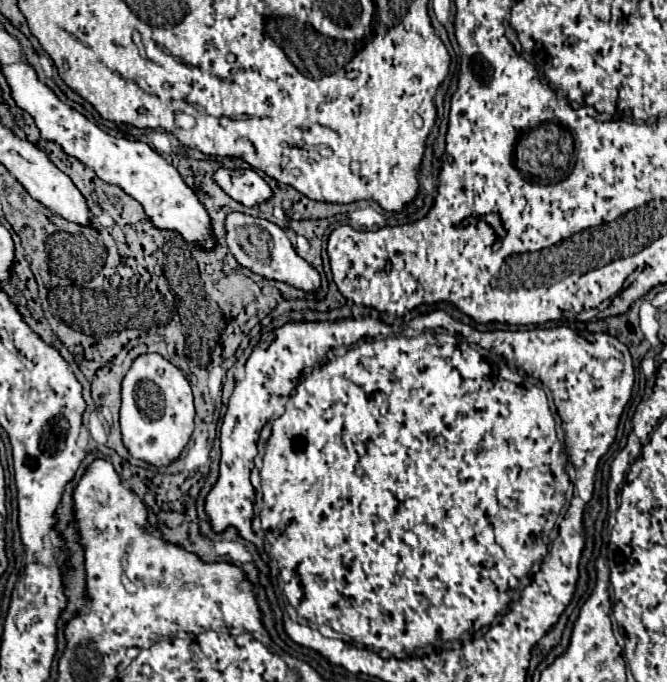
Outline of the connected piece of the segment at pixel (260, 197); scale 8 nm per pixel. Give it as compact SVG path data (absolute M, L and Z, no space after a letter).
M218 168L214 172L214 182L218 182L218 186L222 186L230 198L242 202L244 206L256 206L272 196L270 186L252 168Z

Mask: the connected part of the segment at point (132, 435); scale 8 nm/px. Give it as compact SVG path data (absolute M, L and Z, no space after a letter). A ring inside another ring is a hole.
M160 354L138 356L122 382L120 428L124 446L134 458L154 466L166 466L176 460L194 430L194 398L182 370Z

